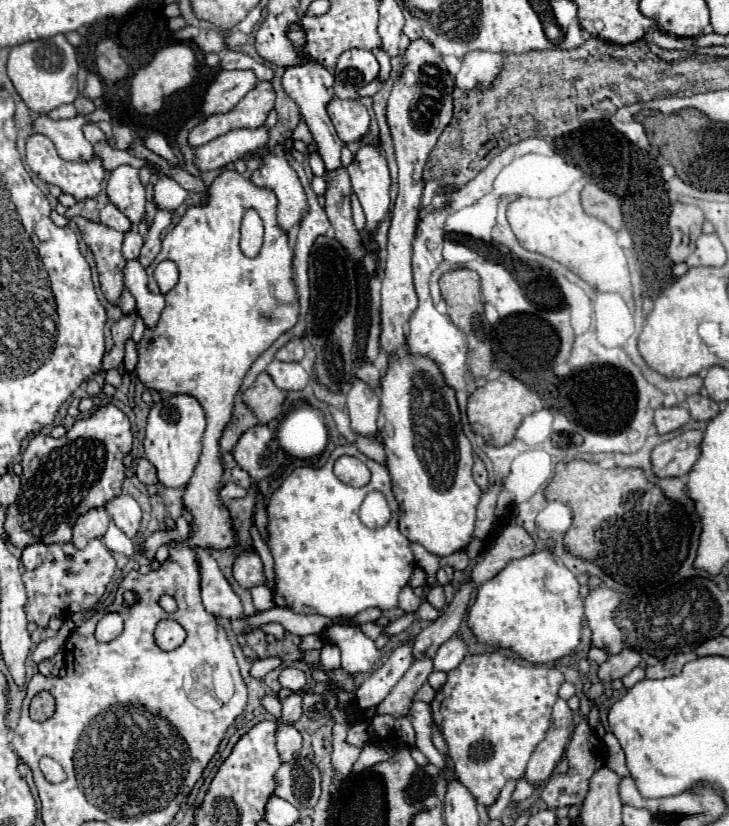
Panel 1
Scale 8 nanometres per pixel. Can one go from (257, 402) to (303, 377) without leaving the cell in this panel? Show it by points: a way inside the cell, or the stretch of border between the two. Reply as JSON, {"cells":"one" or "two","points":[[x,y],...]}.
{"cells":"two","points":[[266,371],[272,377],[273,383],[276,383],[276,386],[278,388],[282,388],[282,390],[288,391],[290,393]]}

